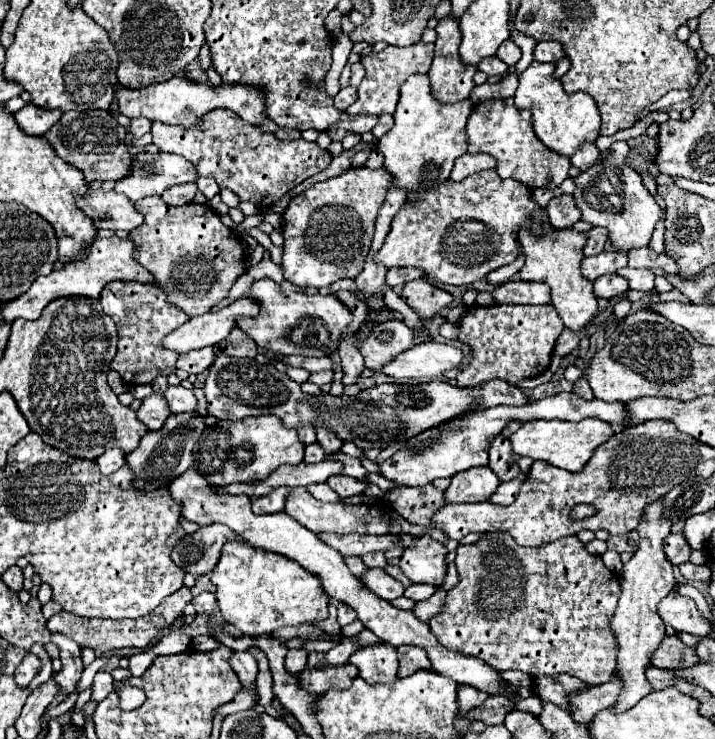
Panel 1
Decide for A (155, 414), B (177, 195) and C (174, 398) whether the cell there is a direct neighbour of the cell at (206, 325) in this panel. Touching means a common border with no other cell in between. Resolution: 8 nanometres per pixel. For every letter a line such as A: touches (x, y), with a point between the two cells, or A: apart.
A: apart
B: apart
C: apart

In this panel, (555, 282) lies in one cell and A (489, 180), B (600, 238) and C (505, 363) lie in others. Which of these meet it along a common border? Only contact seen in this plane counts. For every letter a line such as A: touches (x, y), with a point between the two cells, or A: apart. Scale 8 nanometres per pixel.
A: touches (533, 231)
B: touches (585, 244)
C: touches (558, 314)

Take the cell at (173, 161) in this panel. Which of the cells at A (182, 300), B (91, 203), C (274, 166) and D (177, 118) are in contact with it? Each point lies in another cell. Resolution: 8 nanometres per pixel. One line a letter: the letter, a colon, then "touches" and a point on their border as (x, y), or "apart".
A: touches (147, 196)
B: touches (125, 196)
C: touches (183, 158)
D: apart

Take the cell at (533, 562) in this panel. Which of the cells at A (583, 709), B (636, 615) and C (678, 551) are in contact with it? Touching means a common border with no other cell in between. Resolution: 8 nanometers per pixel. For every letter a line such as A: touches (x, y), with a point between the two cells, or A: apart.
A: touches (603, 683)
B: touches (610, 626)
C: apart

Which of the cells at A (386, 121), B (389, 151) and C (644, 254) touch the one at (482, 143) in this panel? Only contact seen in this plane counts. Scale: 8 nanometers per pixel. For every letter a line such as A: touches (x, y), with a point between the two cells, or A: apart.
A: apart
B: touches (465, 128)
C: apart

